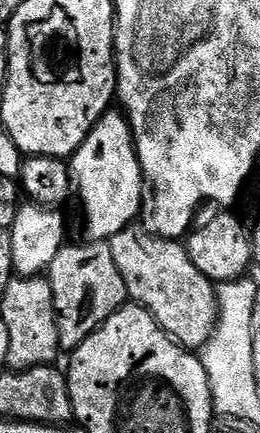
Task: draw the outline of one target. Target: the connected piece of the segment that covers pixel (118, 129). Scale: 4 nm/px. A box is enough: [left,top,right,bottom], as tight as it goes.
[69,110,145,242]

